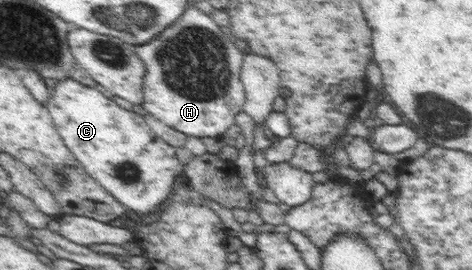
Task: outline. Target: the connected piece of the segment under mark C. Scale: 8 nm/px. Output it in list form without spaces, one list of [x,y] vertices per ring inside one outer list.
[[[66,78],[50,90],[45,104],[55,128],[85,171],[120,204],[136,214],[150,214],[170,195],[182,164],[174,147],[152,132],[136,112],[120,108],[102,92]]]

